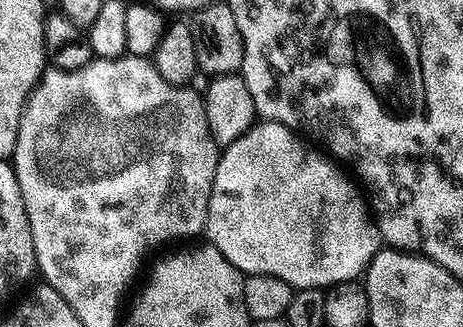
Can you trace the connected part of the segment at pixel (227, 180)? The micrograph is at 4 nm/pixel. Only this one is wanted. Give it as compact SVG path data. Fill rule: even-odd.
M260 120L219 154L217 175L213 175L213 191L209 195L205 237L244 275L277 275L294 290L326 290L342 281L362 278L367 264L381 248L368 198L363 198L358 188L326 152L308 143L295 130Z

